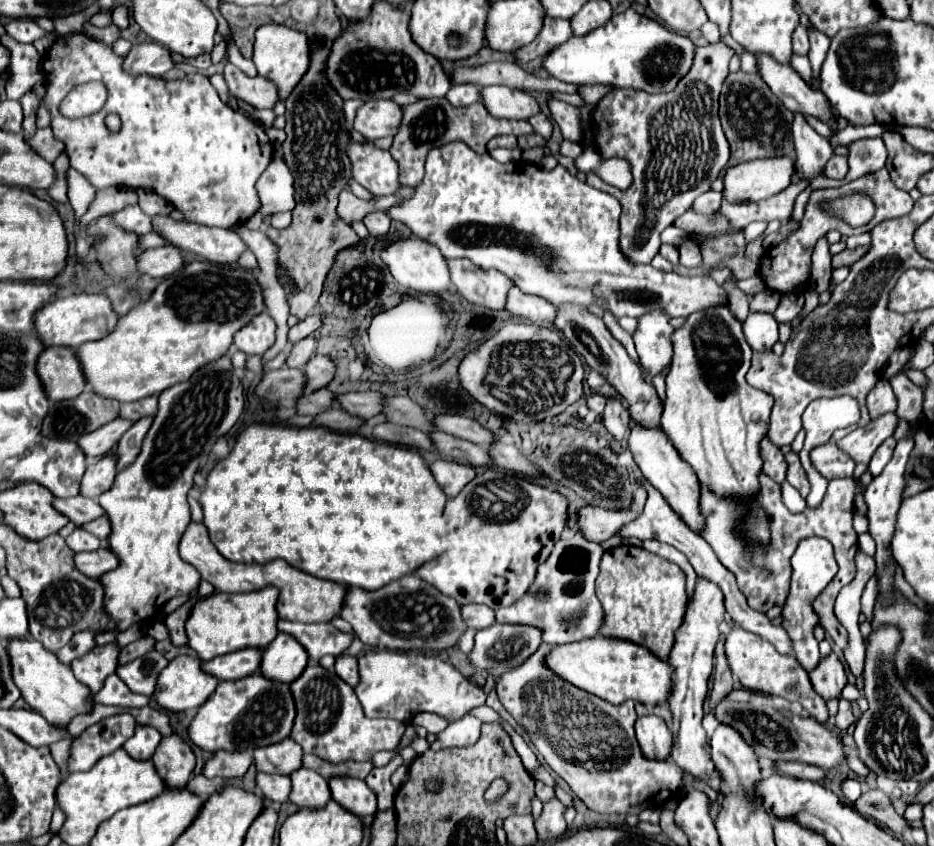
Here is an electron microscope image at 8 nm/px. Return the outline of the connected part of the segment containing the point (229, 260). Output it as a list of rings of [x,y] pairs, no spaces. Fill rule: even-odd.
[[[154,216],[154,230],[160,232],[166,240],[170,240],[174,246],[178,246],[184,252],[192,252],[204,260],[210,260],[214,264],[238,264],[238,258],[248,250],[246,242],[230,230],[224,228],[208,228],[196,222],[176,222],[168,216]]]

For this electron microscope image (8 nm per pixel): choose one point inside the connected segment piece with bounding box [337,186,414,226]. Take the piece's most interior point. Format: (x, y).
(350, 208)

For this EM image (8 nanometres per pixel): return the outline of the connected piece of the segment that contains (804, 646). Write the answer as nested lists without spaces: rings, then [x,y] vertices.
[[[804,538],[798,542],[796,552],[790,558],[792,562],[792,584],[790,584],[790,594],[784,604],[782,616],[784,616],[784,628],[788,628],[788,634],[792,636],[792,644],[796,644],[796,658],[802,664],[806,672],[812,672],[820,664],[820,650],[818,642],[814,640],[814,630],[820,626],[820,616],[814,612],[812,602],[816,596],[828,586],[828,582],[836,576],[838,564],[834,560],[832,544],[824,538]]]

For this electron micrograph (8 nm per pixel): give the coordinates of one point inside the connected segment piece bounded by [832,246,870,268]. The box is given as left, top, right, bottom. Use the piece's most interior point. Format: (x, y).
(848, 257)

